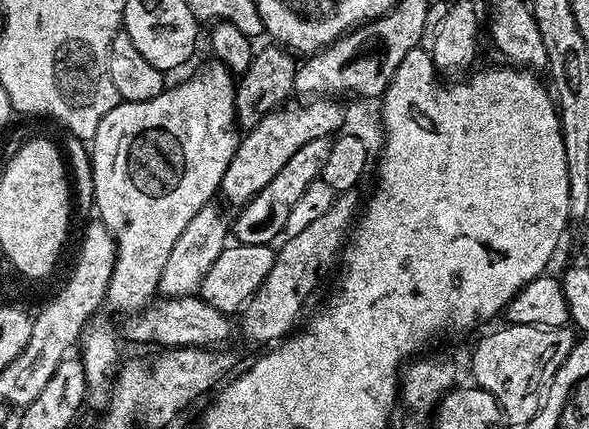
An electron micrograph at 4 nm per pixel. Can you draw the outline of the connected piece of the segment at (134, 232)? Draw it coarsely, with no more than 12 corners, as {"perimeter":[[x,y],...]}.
{"perimeter":[[213,60],[91,139],[105,297],[158,293],[171,248],[237,151],[235,75]]}

